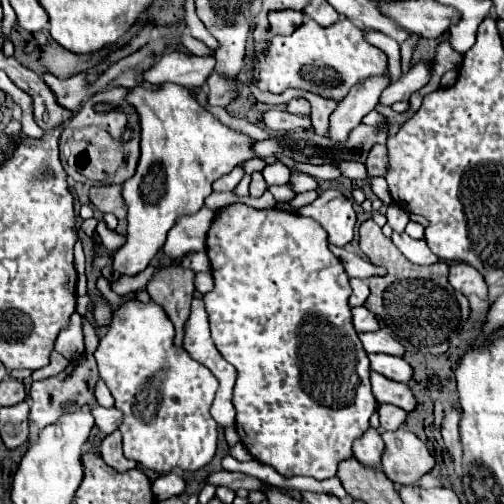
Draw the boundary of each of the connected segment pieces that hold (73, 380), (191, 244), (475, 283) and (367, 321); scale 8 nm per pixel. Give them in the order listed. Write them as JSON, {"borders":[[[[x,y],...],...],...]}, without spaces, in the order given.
{"borders":[[[[91,353],[79,355],[57,377],[49,377],[49,379],[43,379],[43,381],[35,381],[31,385],[31,415],[29,415],[29,419],[39,429],[43,429],[43,427],[47,427],[51,423],[57,423],[57,419],[63,415],[63,405],[65,403],[71,403],[71,409],[81,407],[81,405],[95,407],[97,405],[97,399],[95,399],[95,383],[97,383],[97,379],[99,379],[99,373],[97,373],[95,357]]],[[[203,205],[195,215],[183,215],[177,219],[167,235],[165,253],[171,259],[182,258],[193,251],[205,251],[207,227],[211,225],[213,211]]],[[[451,263],[449,283],[463,295],[477,295],[487,299],[487,285],[483,275],[469,263]]],[[[353,307],[353,325],[359,333],[367,333],[367,331],[377,331],[381,327],[379,319],[367,309],[367,307]]]]}

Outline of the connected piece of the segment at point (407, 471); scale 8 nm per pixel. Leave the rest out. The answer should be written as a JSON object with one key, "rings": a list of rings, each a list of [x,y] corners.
{"rings":[[[399,427],[399,431],[385,431],[383,441],[385,441],[385,451],[383,451],[381,469],[387,475],[387,479],[391,479],[393,483],[415,485],[423,475],[427,475],[435,467],[435,459],[425,447],[425,443],[405,427]]]}

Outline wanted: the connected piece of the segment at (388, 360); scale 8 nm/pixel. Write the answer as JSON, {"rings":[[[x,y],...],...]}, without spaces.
{"rings":[[[375,353],[375,355],[369,355],[369,359],[371,359],[371,369],[385,375],[391,381],[409,383],[409,379],[413,377],[413,369],[403,357],[389,357],[389,355]]]}

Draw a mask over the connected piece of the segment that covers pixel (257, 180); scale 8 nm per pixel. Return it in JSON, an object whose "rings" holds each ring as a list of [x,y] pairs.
{"rings":[[[259,171],[253,173],[251,177],[253,177],[253,181],[251,181],[251,197],[261,197],[263,191],[267,189],[267,183],[265,183],[265,179],[263,179],[263,175]]]}

